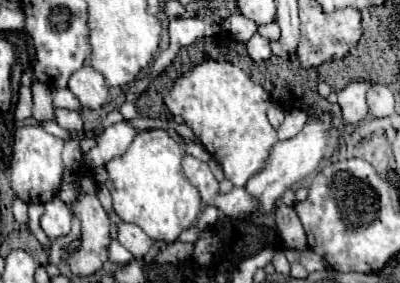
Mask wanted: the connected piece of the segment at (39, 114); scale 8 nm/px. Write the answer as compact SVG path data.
M33 82L31 84L31 92L33 92L33 118L43 124L53 120L55 114L55 106L53 106L53 96L51 96L51 88L43 82Z

